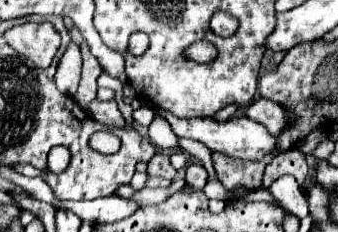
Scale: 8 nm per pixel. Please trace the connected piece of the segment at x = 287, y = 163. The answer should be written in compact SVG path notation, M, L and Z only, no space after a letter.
M286 150L286 152L276 154L276 158L266 166L262 188L268 188L276 178L280 178L284 174L292 174L298 180L298 184L302 184L306 180L308 164L306 164L306 158L302 152Z

